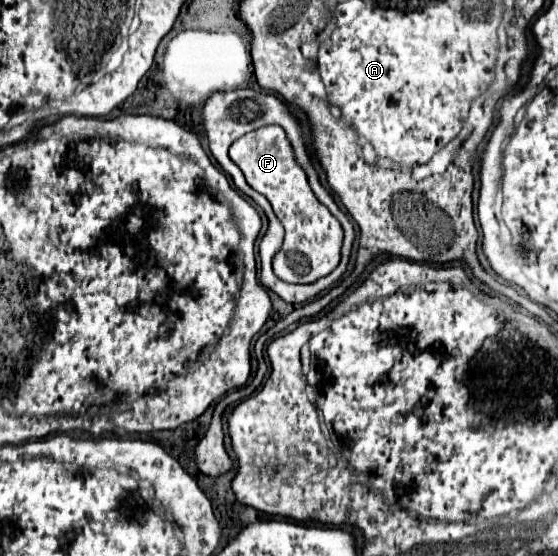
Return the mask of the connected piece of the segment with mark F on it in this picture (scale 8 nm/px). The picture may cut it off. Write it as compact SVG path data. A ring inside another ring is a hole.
M265 126L241 136L231 144L229 156L245 174L247 184L269 200L275 216L285 228L283 246L273 258L273 272L291 284L311 284L317 278L327 276L339 264L343 228L311 192L307 176L295 162L293 148L283 128Z

